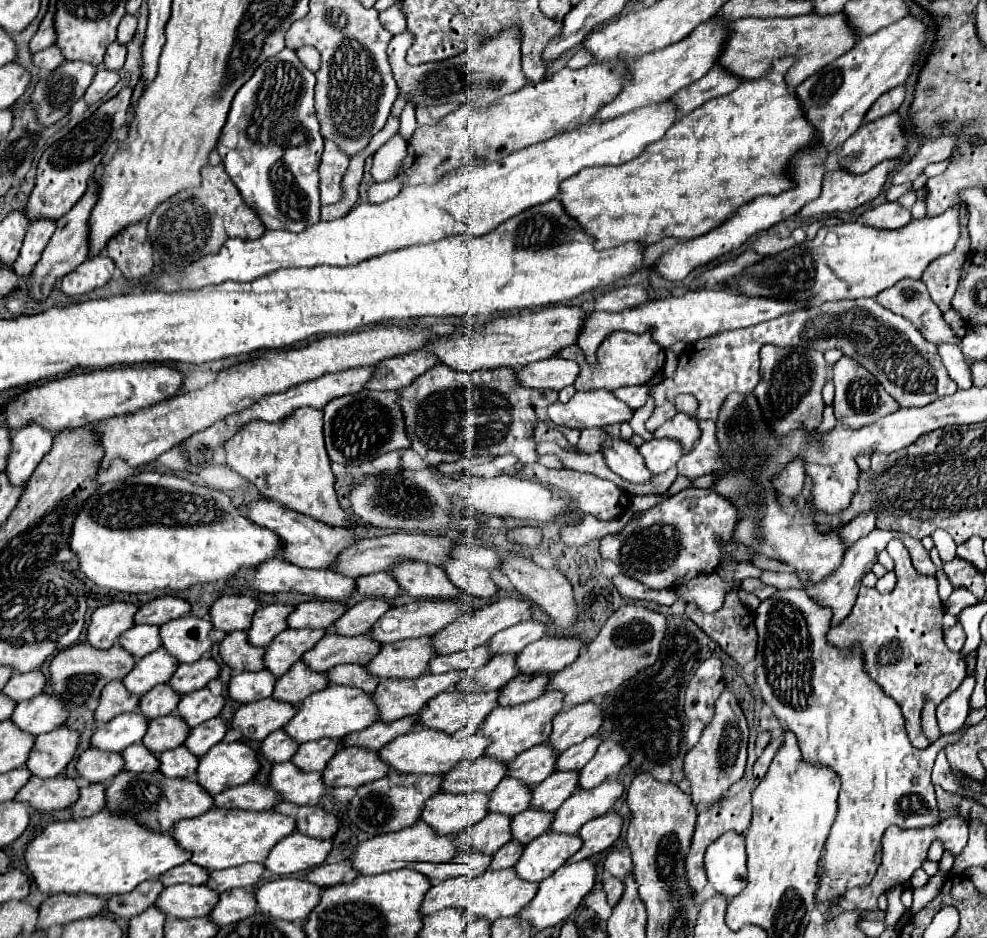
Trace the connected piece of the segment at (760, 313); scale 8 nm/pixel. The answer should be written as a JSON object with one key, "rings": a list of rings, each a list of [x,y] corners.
{"rings":[[[688,290],[682,296],[670,296],[660,300],[650,300],[644,304],[638,304],[634,308],[622,310],[622,312],[598,312],[592,310],[590,318],[586,318],[586,330],[582,330],[582,338],[578,338],[578,346],[584,350],[586,358],[594,364],[594,354],[602,340],[610,336],[610,332],[628,330],[634,334],[648,332],[654,342],[658,342],[662,348],[672,346],[674,342],[698,342],[702,338],[720,334],[722,330],[736,330],[754,326],[772,318],[778,318],[782,314],[790,314],[798,308],[804,308],[806,304],[798,300],[782,302],[772,298],[750,298],[750,296],[736,296],[726,290]]]}

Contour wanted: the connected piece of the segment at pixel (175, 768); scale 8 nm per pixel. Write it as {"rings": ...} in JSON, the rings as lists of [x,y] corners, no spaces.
{"rings":[[[178,746],[174,750],[166,750],[160,756],[160,772],[168,778],[190,778],[196,780],[196,768],[198,768],[198,756],[190,754],[184,746]]]}

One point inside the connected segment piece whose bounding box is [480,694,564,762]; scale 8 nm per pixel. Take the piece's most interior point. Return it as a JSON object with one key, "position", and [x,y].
{"position":[513,729]}

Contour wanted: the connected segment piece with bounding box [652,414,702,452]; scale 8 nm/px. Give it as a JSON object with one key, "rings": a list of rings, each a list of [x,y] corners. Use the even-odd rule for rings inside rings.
{"rings":[[[676,414],[672,420],[664,422],[658,430],[652,432],[654,438],[672,438],[678,440],[684,448],[684,452],[690,452],[694,448],[694,444],[700,438],[700,428],[698,422],[692,420],[688,414]]]}

